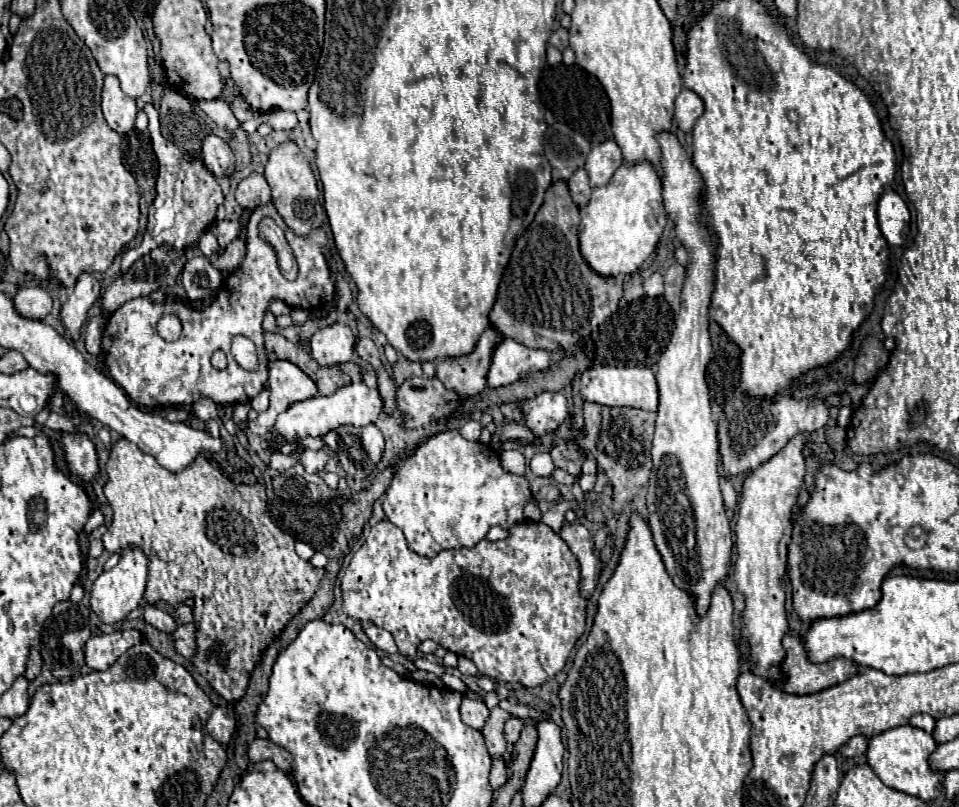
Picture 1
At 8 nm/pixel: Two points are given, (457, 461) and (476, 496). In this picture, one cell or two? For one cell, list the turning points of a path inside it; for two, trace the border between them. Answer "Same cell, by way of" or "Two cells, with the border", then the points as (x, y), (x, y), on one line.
Same cell, by way of (465, 479)

